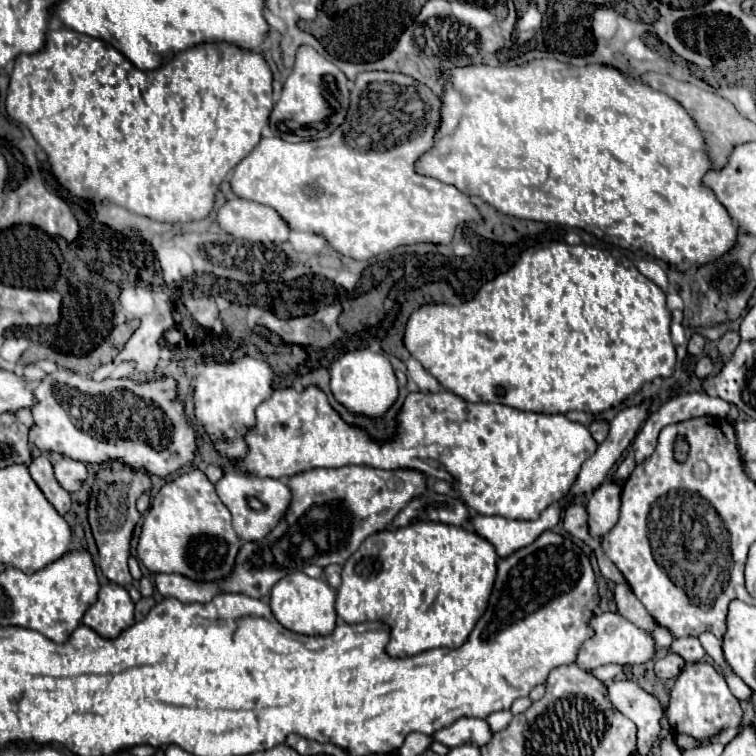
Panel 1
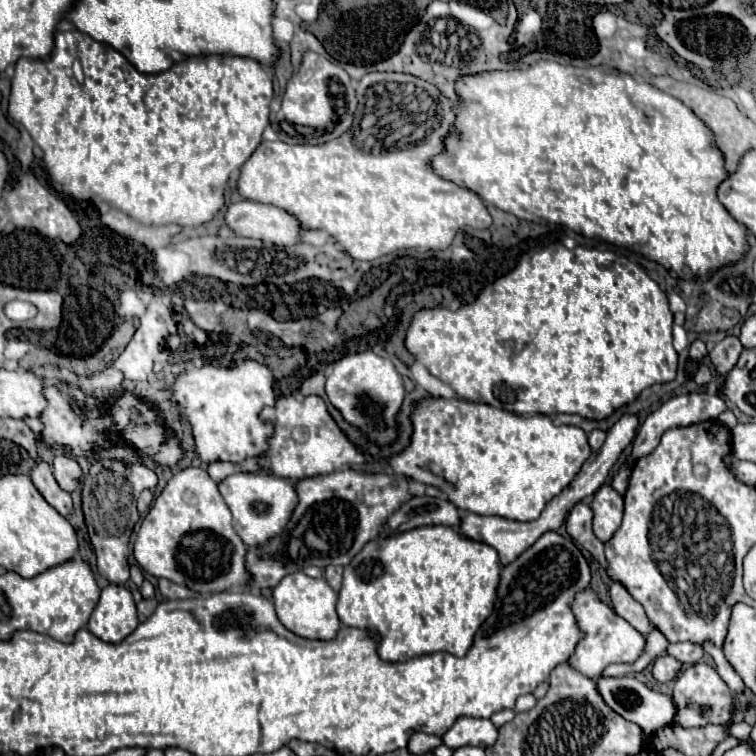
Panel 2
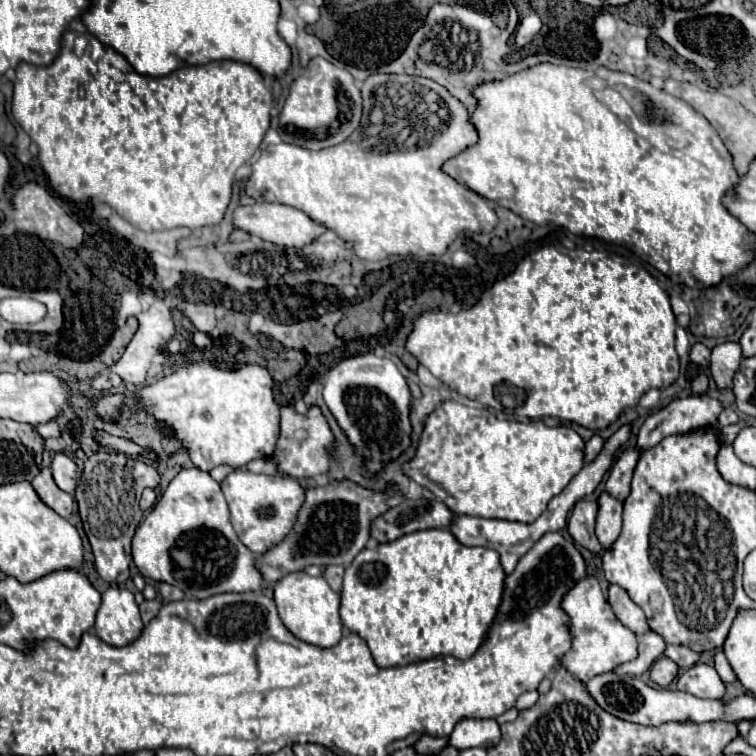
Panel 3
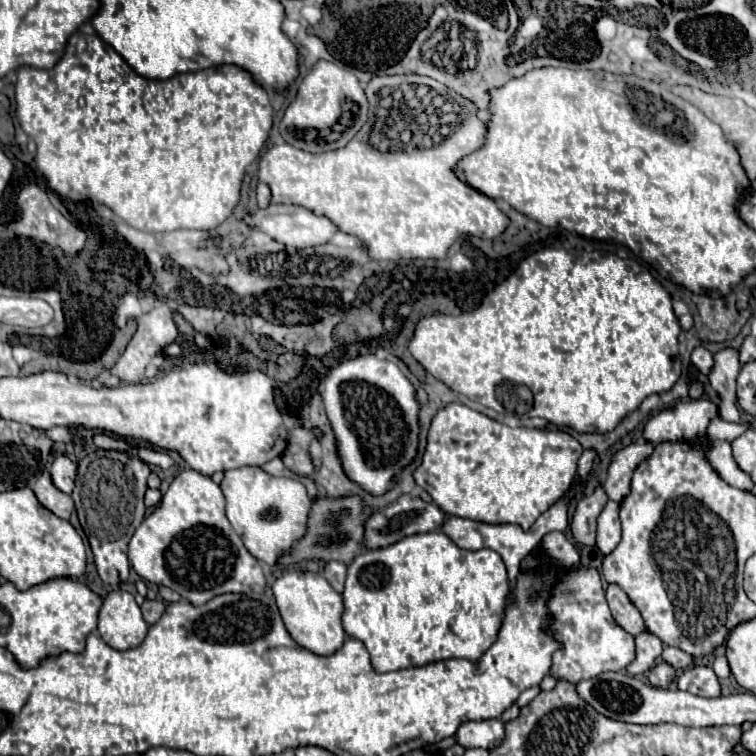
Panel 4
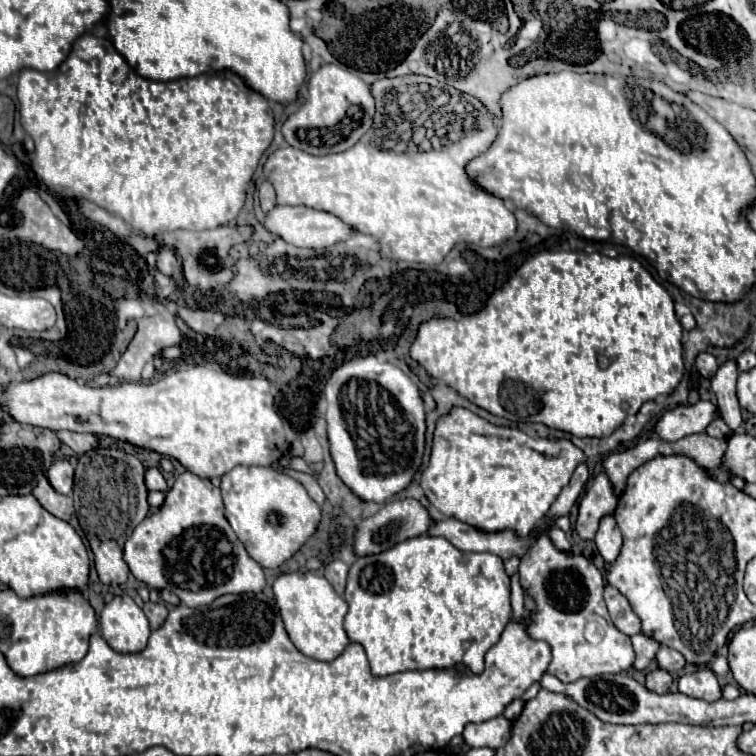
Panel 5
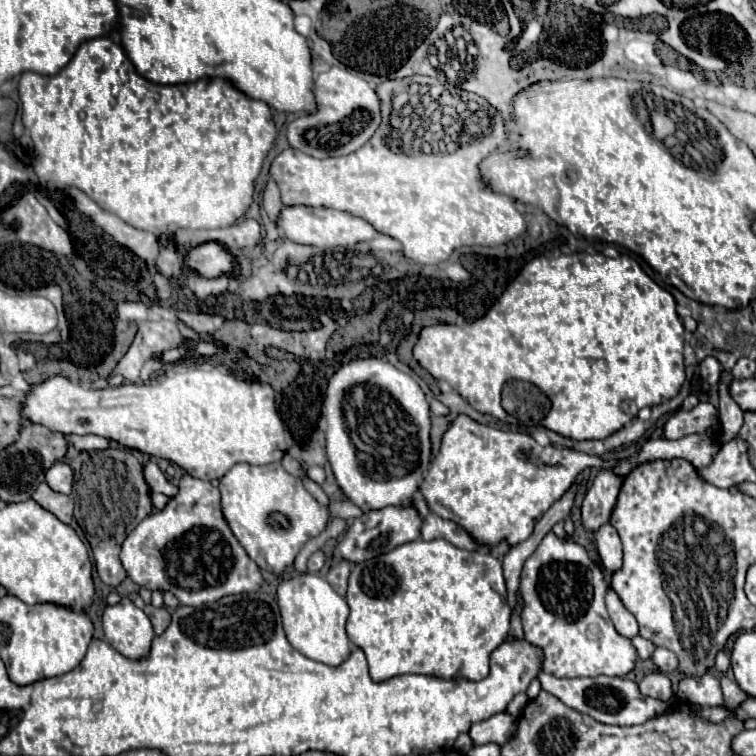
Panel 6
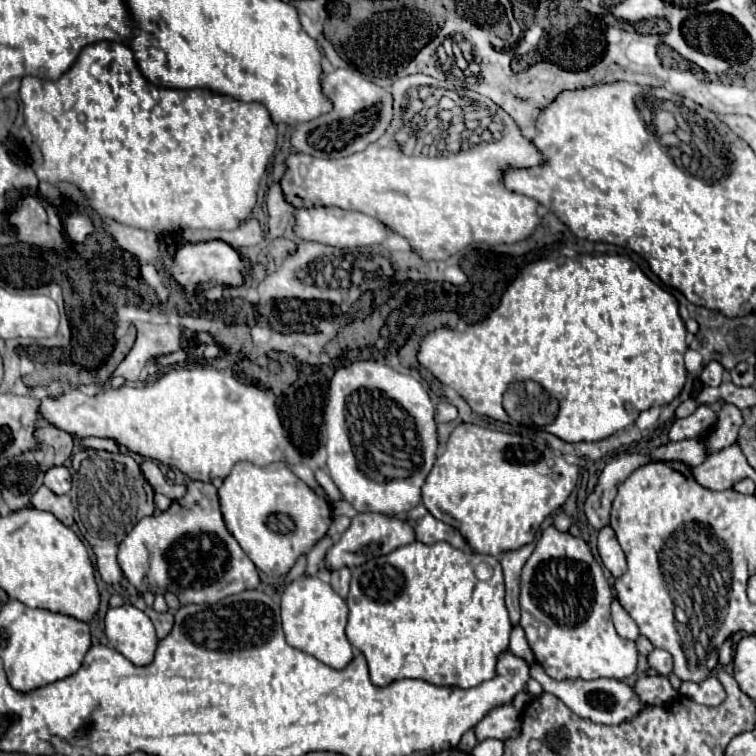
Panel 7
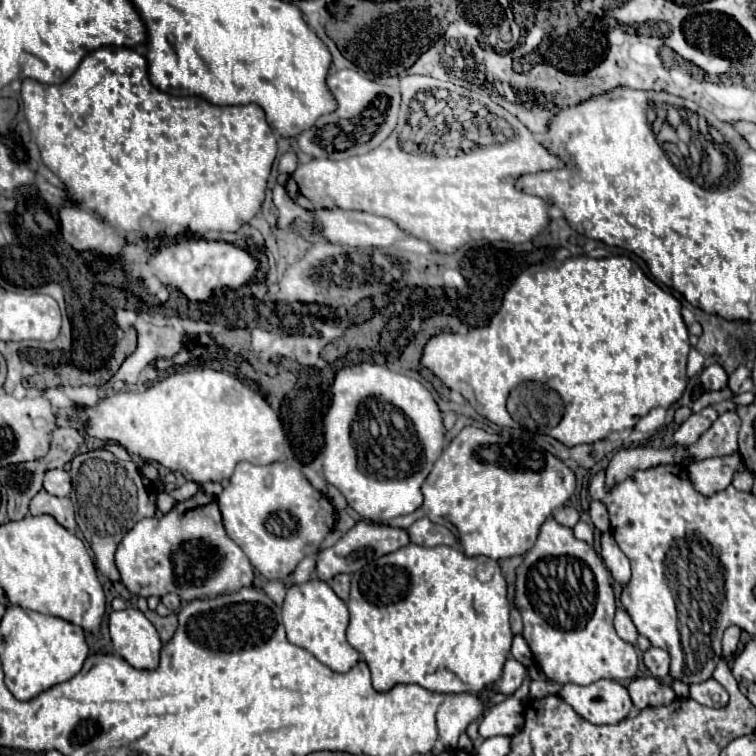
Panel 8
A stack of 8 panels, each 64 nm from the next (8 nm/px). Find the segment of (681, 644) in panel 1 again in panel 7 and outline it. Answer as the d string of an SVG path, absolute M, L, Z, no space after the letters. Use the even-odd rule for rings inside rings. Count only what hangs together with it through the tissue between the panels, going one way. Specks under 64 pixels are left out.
M654 648L648 654L648 664L652 670L656 670L660 676L668 676L672 672L672 656L662 650L662 648Z

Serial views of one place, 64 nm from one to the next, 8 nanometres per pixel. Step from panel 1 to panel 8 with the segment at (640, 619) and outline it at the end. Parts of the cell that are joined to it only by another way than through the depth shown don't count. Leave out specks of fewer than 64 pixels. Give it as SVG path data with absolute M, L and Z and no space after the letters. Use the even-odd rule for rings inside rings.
M618 608L618 612L616 612L616 618L614 618L614 628L616 628L616 634L618 634L618 636L620 636L624 642L636 644L638 630L636 630L636 626L632 624L630 616L626 614L626 610Z

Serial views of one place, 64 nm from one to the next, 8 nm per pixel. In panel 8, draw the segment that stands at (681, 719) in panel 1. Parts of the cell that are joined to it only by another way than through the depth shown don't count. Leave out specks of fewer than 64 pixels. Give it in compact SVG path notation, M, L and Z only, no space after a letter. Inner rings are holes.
M710 678L702 684L692 684L690 696L692 696L692 700L696 700L704 706L710 706L710 708L724 708L728 704L728 692L714 678Z

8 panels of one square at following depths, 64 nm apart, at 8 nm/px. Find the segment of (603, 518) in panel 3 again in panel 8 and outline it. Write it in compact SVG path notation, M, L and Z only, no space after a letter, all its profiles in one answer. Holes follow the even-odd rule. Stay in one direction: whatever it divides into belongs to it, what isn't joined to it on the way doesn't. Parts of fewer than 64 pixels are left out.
M610 532L602 534L602 552L600 552L604 564L608 566L608 570L612 572L612 578L620 584L630 582L630 560L626 558L626 554L618 548L618 544L614 542Z

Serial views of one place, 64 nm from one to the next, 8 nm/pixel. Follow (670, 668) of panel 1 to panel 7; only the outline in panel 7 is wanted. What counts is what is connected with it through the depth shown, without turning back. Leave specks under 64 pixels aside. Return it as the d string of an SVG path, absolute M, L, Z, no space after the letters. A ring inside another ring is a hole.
M664 676L638 678L634 684L634 692L638 694L638 700L642 704L652 704L652 706L668 706L678 696L678 692L670 686L670 682Z

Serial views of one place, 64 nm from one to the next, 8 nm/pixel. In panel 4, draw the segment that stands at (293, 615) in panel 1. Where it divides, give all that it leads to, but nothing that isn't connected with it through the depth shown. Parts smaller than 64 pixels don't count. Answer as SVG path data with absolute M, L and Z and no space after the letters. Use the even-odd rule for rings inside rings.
M288 570L280 578L276 578L276 582L272 584L272 592L284 626L298 642L298 646L318 656L330 656L342 648L342 642L346 642L346 634L342 628L344 602L342 596L328 584L328 580L324 580L322 574Z

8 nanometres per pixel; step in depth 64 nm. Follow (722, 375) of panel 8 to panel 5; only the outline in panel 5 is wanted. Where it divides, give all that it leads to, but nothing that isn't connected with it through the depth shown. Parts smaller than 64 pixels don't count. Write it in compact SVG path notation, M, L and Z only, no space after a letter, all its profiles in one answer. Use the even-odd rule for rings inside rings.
M704 352L704 354L698 354L698 358L696 358L696 368L698 368L698 372L704 376L704 378L714 378L714 374L716 374L716 370L718 370L718 360L712 356L712 354L708 354L708 352Z

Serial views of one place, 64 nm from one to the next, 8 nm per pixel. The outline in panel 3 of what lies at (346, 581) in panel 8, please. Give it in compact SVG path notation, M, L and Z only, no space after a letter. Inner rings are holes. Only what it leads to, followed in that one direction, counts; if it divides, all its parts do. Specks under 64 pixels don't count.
M330 564L330 566L324 568L324 578L328 580L328 584L330 584L330 588L332 588L334 592L340 592L340 590L342 590L344 568L342 568L342 566L334 566L334 564Z

